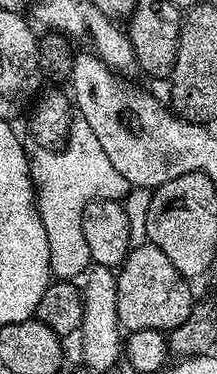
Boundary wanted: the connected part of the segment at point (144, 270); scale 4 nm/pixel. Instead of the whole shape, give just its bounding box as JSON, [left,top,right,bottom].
[117,242,196,333]

